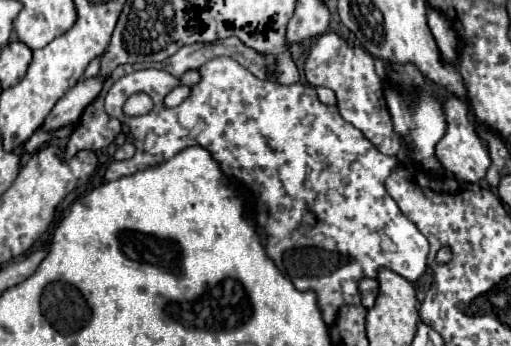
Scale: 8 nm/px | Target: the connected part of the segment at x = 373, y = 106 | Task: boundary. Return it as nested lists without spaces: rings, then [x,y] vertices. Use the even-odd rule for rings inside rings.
[[[321,34],[311,46],[305,60],[305,78],[311,86],[327,86],[337,94],[337,108],[341,116],[359,128],[383,154],[395,156],[401,150],[401,138],[393,130],[391,114],[387,110],[381,80],[373,70],[373,56],[363,48],[349,48],[347,42],[335,34]]]

